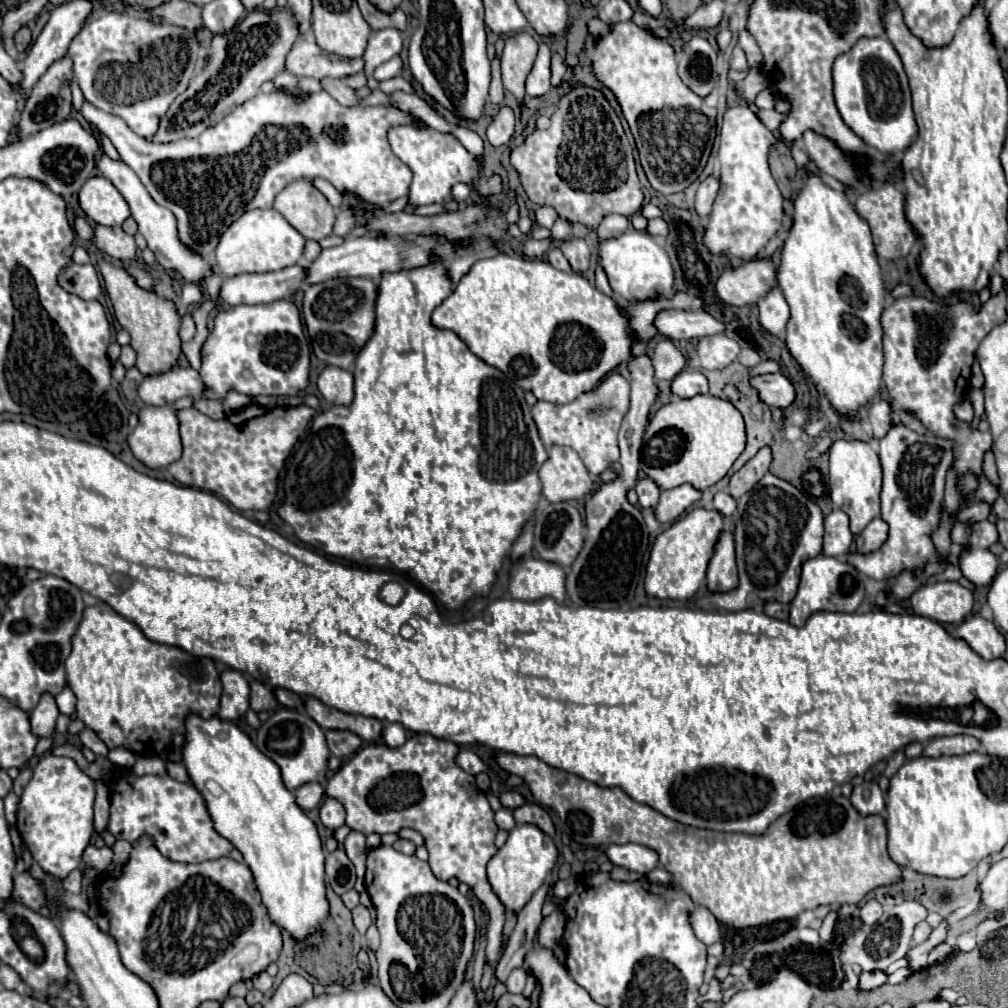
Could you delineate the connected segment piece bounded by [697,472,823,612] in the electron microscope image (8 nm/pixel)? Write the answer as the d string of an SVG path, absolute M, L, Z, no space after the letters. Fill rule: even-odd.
M767 472L761 482L757 482L739 498L733 536L739 566L739 586L729 594L705 594L697 602L701 610L759 610L771 600L789 604L797 594L803 562L821 554L823 514L819 506L807 500L793 484Z

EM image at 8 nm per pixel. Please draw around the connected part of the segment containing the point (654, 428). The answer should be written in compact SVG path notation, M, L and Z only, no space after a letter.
M711 394L689 400L677 398L661 406L649 420L641 448L641 472L659 488L691 484L695 490L705 490L729 472L743 448L743 416L729 400L721 400Z

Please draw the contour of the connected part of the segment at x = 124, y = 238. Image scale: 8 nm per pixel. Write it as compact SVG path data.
M93 226L93 238L91 242L105 254L109 254L115 260L133 260L137 246L133 236L125 234L121 226Z

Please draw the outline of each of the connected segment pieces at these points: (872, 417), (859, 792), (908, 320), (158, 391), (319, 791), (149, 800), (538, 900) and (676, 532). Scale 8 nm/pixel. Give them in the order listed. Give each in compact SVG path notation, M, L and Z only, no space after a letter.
M873 400L867 408L867 416L869 416L869 422L873 424L873 432L875 432L875 438L883 438L889 428L893 426L893 412L891 412L891 404L887 400Z
M863 782L859 786L853 788L851 794L851 804L863 814L883 814L885 810L885 798L881 788L877 786L877 782Z
M1005 292L989 298L987 304L983 304L979 310L973 310L967 302L957 302L953 306L947 306L945 302L935 302L927 298L897 298L893 304L889 304L883 312L881 324L885 330L883 338L883 350L885 350L885 364L883 364L883 382L889 390L889 396L905 410L913 410L913 414L931 430L935 436L945 436L955 442L955 462L953 466L957 468L957 478L973 472L979 476L979 490L975 492L973 500L987 500L989 504L995 502L999 496L999 490L983 476L981 472L981 462L983 454L991 448L993 438L990 432L979 432L971 430L965 422L959 422L953 414L953 406L965 398L965 392L969 390L969 378L971 378L971 364L973 364L973 354L979 346L979 342L991 332L993 326L1001 324L1005 320Z
M175 366L165 374L145 376L139 386L139 398L151 406L165 406L173 404L177 398L183 396L201 398L205 388L207 386L203 384L197 370L193 370L191 366L189 368Z
M317 782L303 784L295 790L295 802L301 810L311 810L317 808L323 802L323 786Z
M123 770L119 772L119 782L111 784L111 820L109 820L109 830L113 832L113 836L119 840L127 840L127 842L137 842L139 836L149 834L155 840L155 846L169 856L171 860L177 862L205 862L205 860L215 860L215 858L223 858L229 856L233 850L233 844L223 838L215 828L213 828L213 820L207 812L207 804L205 798L201 796L201 792L193 786L193 784L183 784L173 780L171 776L135 776L131 770Z
M543 884L535 894L533 898L529 900L529 904L519 912L517 916L517 926L495 966L495 978L497 982L505 982L509 972L519 968L523 964L523 958L527 954L527 950L533 946L535 938L537 938L537 928L543 920L541 916L541 906L545 902L549 894L549 884Z
M693 508L687 516L679 518L665 532L661 532L651 548L651 558L647 564L645 590L649 596L687 600L705 582L707 564L713 556L715 542L723 532L723 516L717 510Z

